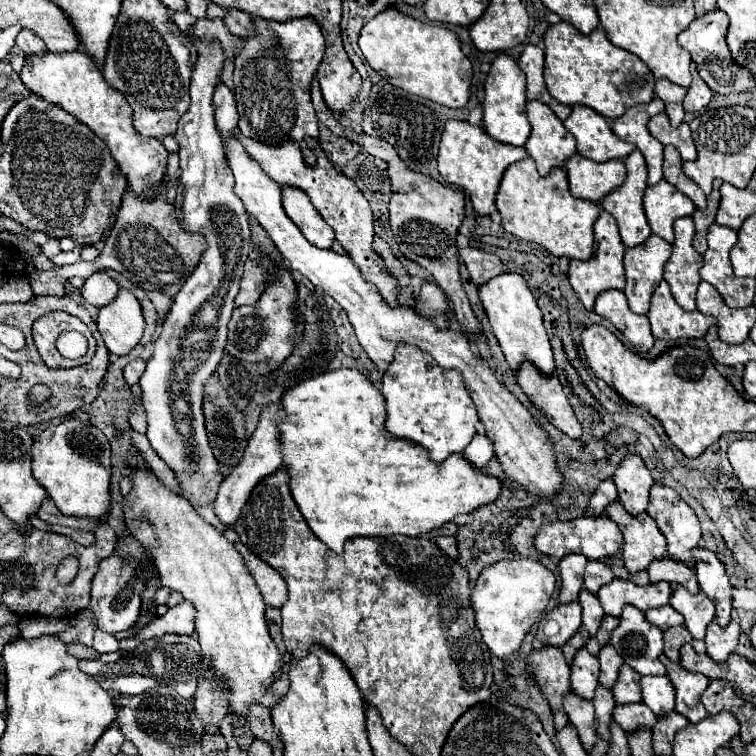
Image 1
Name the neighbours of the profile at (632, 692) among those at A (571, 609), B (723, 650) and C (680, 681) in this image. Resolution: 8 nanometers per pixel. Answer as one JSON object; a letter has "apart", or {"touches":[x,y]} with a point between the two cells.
{"A":"apart","B":"apart","C":"apart"}

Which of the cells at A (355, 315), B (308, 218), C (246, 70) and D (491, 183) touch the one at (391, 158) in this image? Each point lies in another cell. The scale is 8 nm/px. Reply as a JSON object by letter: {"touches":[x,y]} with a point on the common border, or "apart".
{"A":{"touches":[465,333]},"B":"apart","C":{"touches":[311,102]},"D":{"touches":[456,187]}}

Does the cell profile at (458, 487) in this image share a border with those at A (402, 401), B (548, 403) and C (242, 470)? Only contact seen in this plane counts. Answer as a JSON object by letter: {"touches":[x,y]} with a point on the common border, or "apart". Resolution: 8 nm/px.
{"A":{"touches":[407,439]},"B":"apart","C":{"touches":[278,433]}}

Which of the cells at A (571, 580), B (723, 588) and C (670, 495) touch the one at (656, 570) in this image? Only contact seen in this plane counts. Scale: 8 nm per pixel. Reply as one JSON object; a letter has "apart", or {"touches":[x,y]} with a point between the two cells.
{"A":"apart","B":{"touches":[697,579]},"C":{"touches":[679,562]}}

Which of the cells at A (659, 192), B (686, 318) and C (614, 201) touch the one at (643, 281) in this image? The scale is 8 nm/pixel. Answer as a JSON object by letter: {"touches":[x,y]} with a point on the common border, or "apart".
{"A":{"touches":[661,238]},"B":{"touches":[651,297]},"C":{"touches":[641,243]}}

